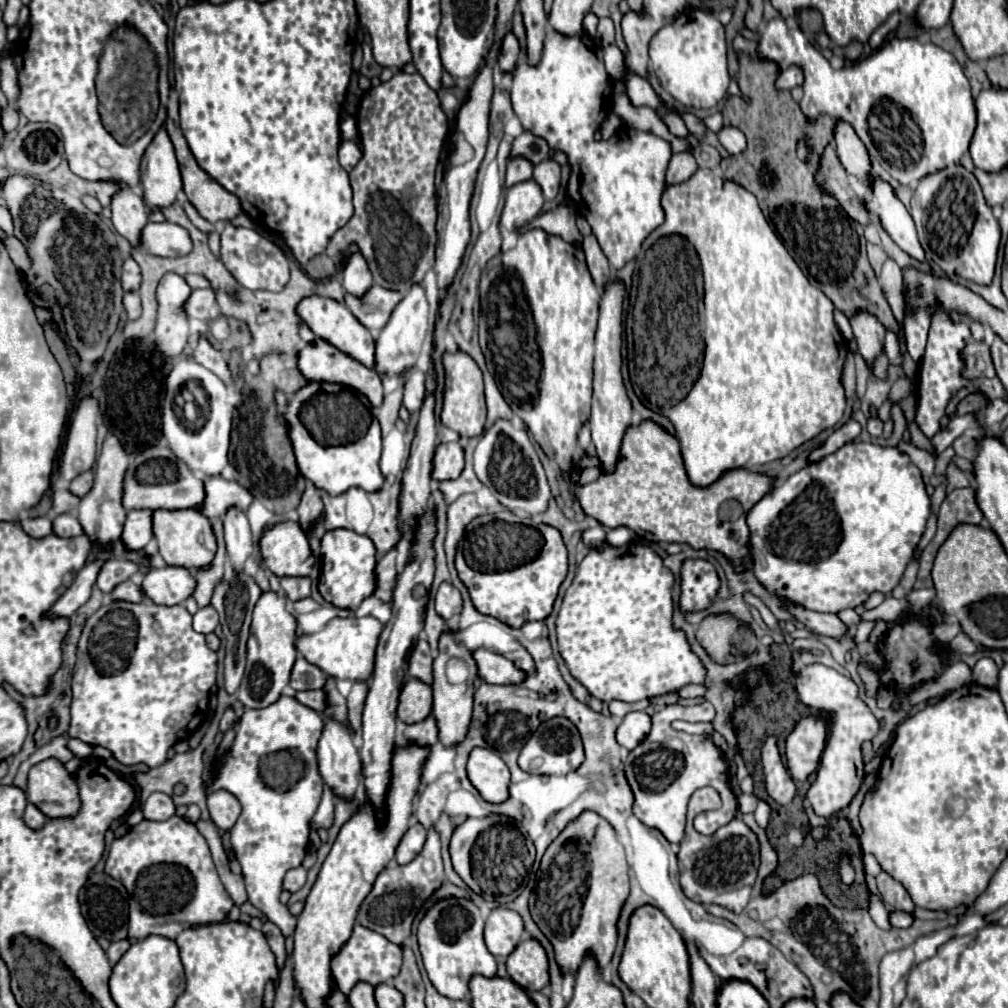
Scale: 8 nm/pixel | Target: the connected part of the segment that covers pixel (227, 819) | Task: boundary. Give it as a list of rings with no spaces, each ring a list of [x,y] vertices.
[[[216,790],[208,794],[208,810],[220,830],[230,830],[240,816],[240,802],[228,790]]]

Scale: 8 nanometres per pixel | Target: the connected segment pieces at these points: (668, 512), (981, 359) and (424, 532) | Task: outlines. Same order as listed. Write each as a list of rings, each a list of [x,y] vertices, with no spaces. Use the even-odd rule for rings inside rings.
[[[644,420],[638,426],[630,426],[626,430],[622,450],[620,450],[620,460],[616,466],[616,472],[612,474],[601,474],[596,480],[584,484],[579,483],[579,477],[570,474],[571,492],[575,497],[580,497],[580,505],[584,513],[596,518],[600,524],[608,528],[618,528],[618,526],[628,526],[634,530],[640,538],[656,544],[670,544],[670,542],[684,542],[690,544],[696,550],[716,550],[726,556],[726,560],[734,566],[734,572],[744,572],[748,570],[748,536],[750,530],[746,523],[746,515],[752,506],[764,498],[774,484],[772,476],[750,472],[750,470],[728,470],[718,482],[706,488],[698,488],[690,484],[686,472],[684,472],[684,462],[680,456],[680,444],[674,436],[670,436],[664,428],[660,428],[652,420]]]
[[[972,340],[964,348],[962,356],[964,356],[964,364],[966,364],[966,368],[964,368],[966,378],[974,380],[974,378],[980,378],[980,376],[986,376],[986,378],[996,376],[994,366],[992,366],[992,358],[988,356],[988,348],[986,348],[984,342]]]
[[[428,508],[416,524],[414,540],[408,550],[408,564],[404,566],[402,574],[398,576],[398,584],[394,588],[392,598],[392,618],[384,626],[376,650],[376,666],[374,666],[374,678],[370,682],[370,692],[366,698],[364,714],[362,714],[362,764],[366,774],[366,792],[370,804],[374,804],[380,812],[378,816],[384,816],[384,798],[390,786],[390,758],[394,750],[394,728],[396,728],[396,706],[398,706],[398,692],[402,690],[402,684],[408,680],[406,672],[406,660],[412,652],[414,642],[418,640],[420,630],[424,628],[424,612],[428,602],[430,584],[434,578],[434,538],[436,538],[436,512],[434,508]]]

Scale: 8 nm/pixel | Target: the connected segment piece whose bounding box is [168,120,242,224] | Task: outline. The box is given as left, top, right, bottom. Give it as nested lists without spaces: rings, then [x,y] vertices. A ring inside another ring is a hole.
[[[168,120],[168,128],[170,128],[172,146],[178,154],[176,158],[182,172],[184,194],[190,200],[190,204],[196,206],[200,216],[210,220],[212,224],[218,220],[232,220],[234,216],[238,216],[242,212],[238,198],[226,192],[216,180],[210,180],[210,176],[206,176],[202,168],[198,168],[194,156],[186,148],[186,142],[182,140],[180,128],[176,124],[170,124],[170,120]]]

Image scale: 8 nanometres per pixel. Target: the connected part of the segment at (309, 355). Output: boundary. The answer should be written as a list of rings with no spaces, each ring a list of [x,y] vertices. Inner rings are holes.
[[[316,338],[306,348],[300,350],[300,354],[298,354],[298,368],[306,376],[306,380],[310,380],[310,382],[344,384],[344,386],[350,386],[350,388],[362,392],[370,400],[370,404],[374,408],[378,408],[382,404],[382,380],[380,380],[380,374],[376,370],[372,370],[372,368],[366,368],[358,360],[346,356],[344,352],[340,352],[338,348],[334,348],[332,344],[328,344],[322,338]]]

